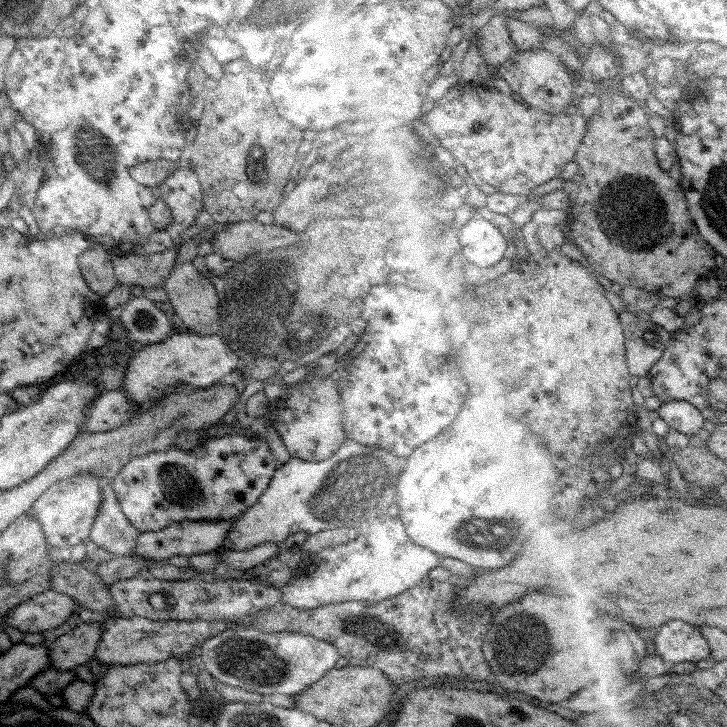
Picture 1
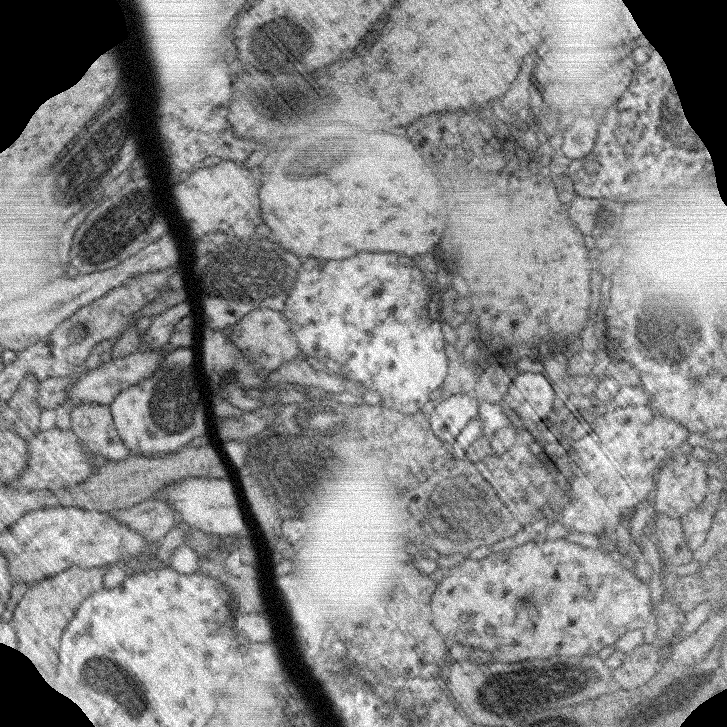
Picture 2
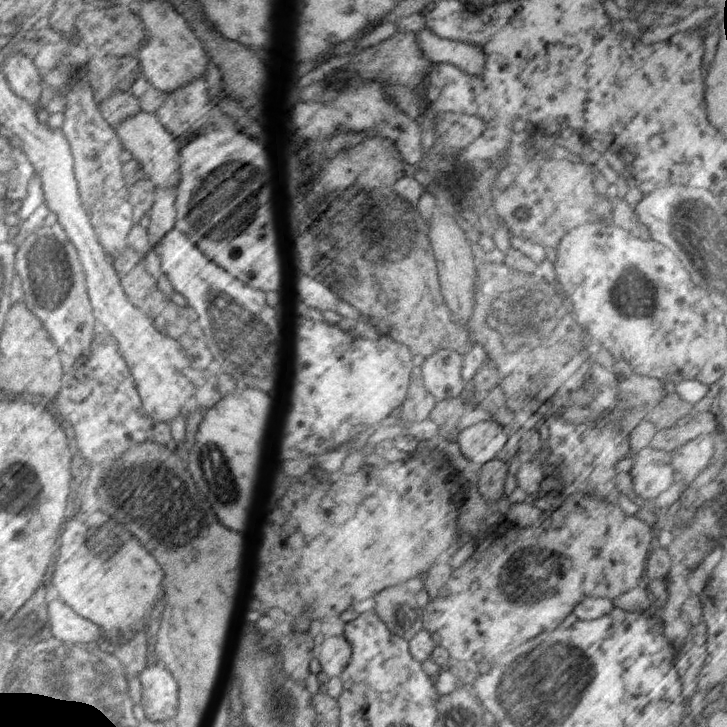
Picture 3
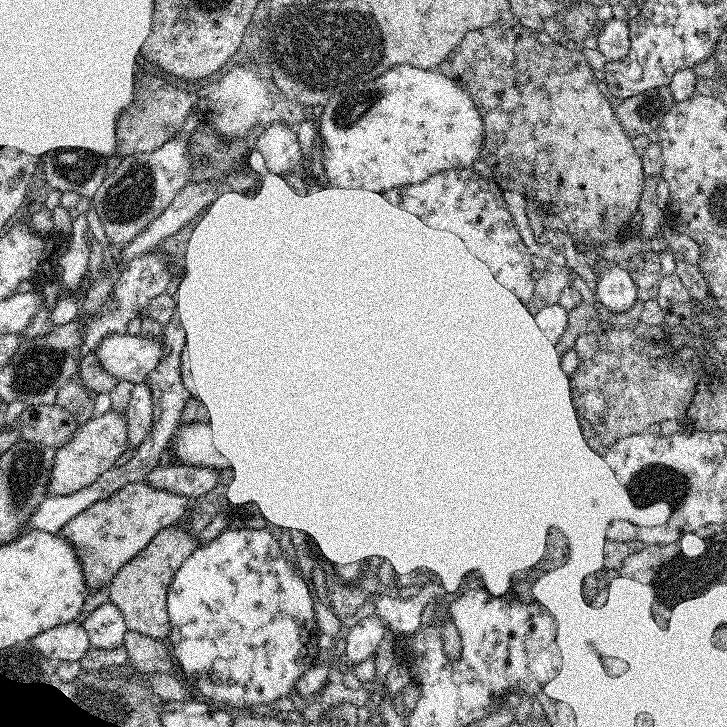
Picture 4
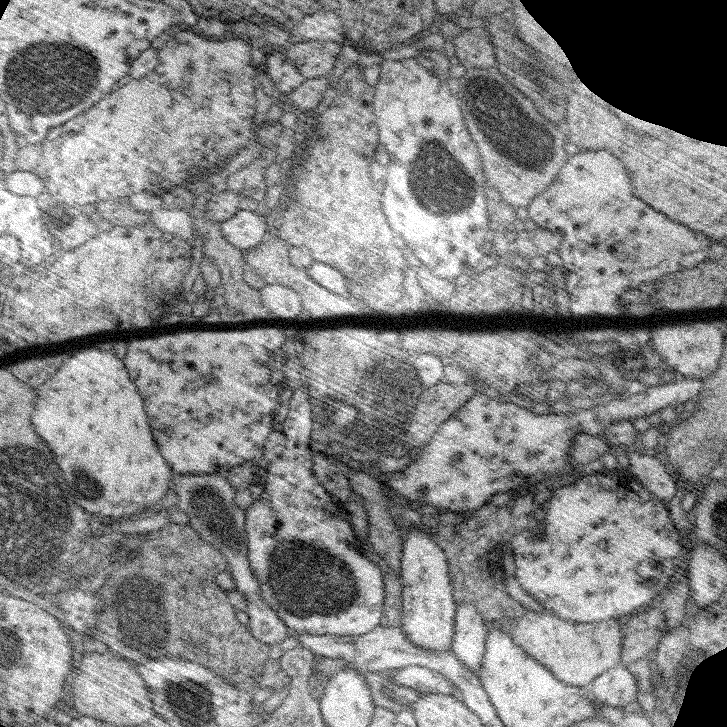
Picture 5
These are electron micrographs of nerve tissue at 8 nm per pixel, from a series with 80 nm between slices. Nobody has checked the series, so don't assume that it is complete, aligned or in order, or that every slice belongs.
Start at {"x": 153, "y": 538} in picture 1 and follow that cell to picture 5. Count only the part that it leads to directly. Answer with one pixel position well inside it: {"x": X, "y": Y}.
{"x": 346, "y": 707}

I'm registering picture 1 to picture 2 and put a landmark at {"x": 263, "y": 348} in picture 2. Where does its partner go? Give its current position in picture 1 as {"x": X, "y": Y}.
{"x": 304, "y": 427}

